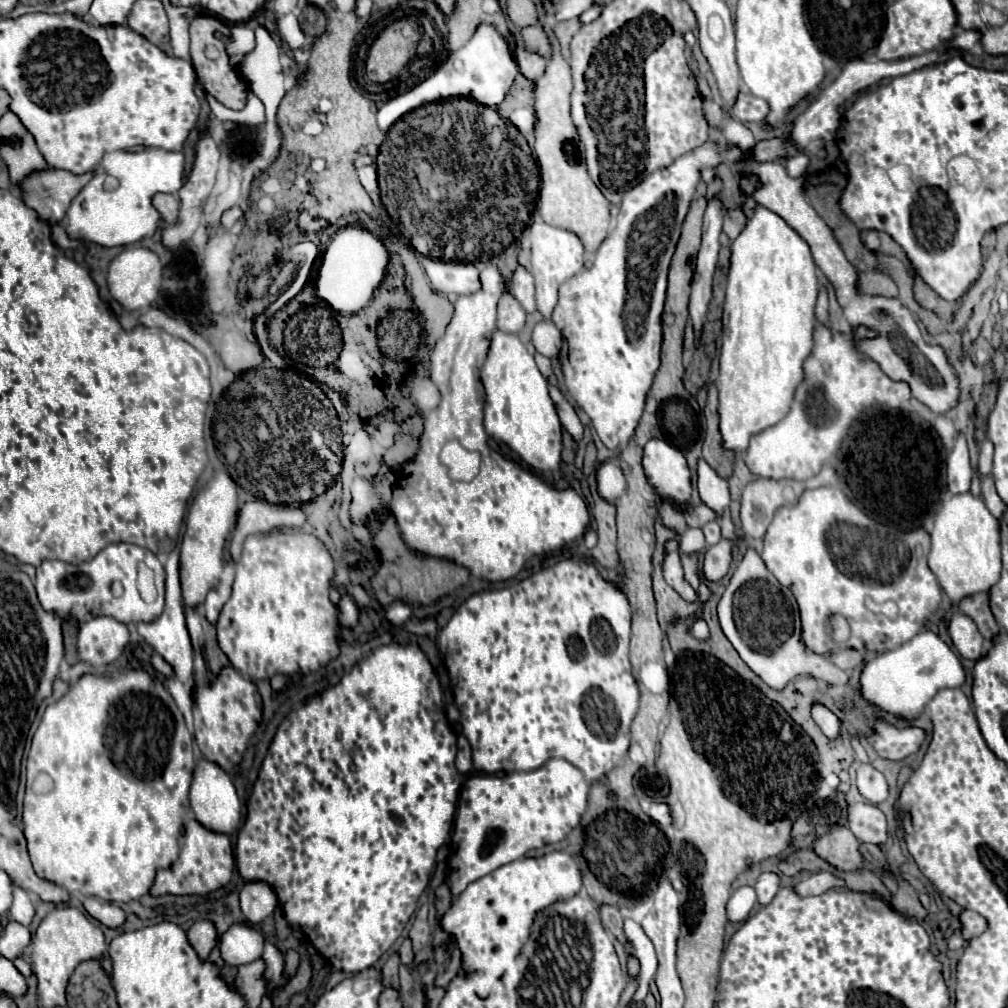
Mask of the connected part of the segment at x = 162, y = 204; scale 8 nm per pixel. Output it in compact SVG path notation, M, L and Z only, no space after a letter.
M155 194L153 196L153 204L157 208L157 212L161 214L161 218L167 222L167 224L173 224L177 222L177 212L179 212L179 200L177 196L173 194Z

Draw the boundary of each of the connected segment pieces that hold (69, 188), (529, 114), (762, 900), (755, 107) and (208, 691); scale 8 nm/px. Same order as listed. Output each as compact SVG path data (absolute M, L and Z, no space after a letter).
M43 168L41 172L31 172L29 176L25 176L25 180L21 180L17 184L17 192L21 196L21 200L25 202L25 206L33 208L45 222L49 224L57 224L63 220L73 196L77 196L77 192L93 178L93 172L87 174L73 174L73 172L65 172L59 168Z
M531 82L515 84L515 92L511 92L505 102L501 104L501 116L509 118L533 146L533 128L535 128L535 114L533 114L533 98L531 98Z
M771 872L761 874L755 884L755 892L757 892L757 900L761 906L769 904L769 900L773 900L773 896L779 892L779 876Z
M741 90L737 94L737 104L733 104L733 116L737 120L741 120L743 124L751 124L751 122L765 122L765 116L769 114L769 104L765 104L765 100Z
M223 668L213 684L197 688L197 702L193 706L195 740L203 756L217 762L223 770L231 772L231 762L241 762L247 742L261 722L261 696L253 682L243 678L235 668Z

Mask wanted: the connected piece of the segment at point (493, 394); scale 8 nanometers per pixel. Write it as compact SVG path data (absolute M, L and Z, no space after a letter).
M501 330L493 332L487 358L481 366L481 384L485 390L485 432L493 440L507 444L531 468L557 474L563 448L561 422L547 392L547 380L541 376L533 356L529 354L527 346L517 338L517 334L507 334Z

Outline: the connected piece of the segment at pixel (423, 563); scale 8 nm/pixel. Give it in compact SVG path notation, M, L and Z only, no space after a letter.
M387 518L381 528L377 530L377 534L373 534L373 546L377 548L379 552L379 558L381 558L381 568L371 576L371 588L377 596L377 602L387 608L395 598L387 592L385 588L385 582L387 578L397 578L399 584L401 584L401 594L397 596L399 600L407 602L407 604L423 604L423 606L429 606L433 602L437 602L441 596L453 592L455 588L461 588L467 580L469 580L469 572L451 562L451 560L439 560L439 558L421 558L417 556L415 552L411 552L401 536L399 536L399 530L395 526L395 520L393 518Z

